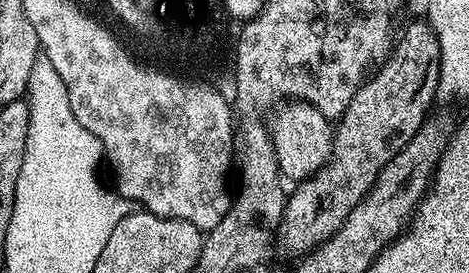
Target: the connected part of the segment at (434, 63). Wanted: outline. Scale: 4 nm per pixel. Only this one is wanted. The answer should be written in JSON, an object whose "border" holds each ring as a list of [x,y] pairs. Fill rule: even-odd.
{"border":[[[425,19],[411,22],[405,29],[405,37],[406,41],[401,41],[398,45],[396,42],[395,52],[380,66],[381,73],[374,72],[362,84],[351,99],[347,111],[336,122],[333,155],[329,158],[329,163],[318,173],[300,182],[294,193],[292,190],[288,194],[285,217],[279,230],[279,243],[281,239],[281,245],[287,252],[299,253],[308,244],[308,247],[311,247],[321,240],[332,237],[345,222],[345,216],[369,194],[369,188],[375,183],[383,167],[391,163],[394,155],[415,136],[425,118],[430,116],[434,108],[433,101],[435,102],[437,97],[437,84],[441,78],[441,44],[437,41],[437,32]]]}

